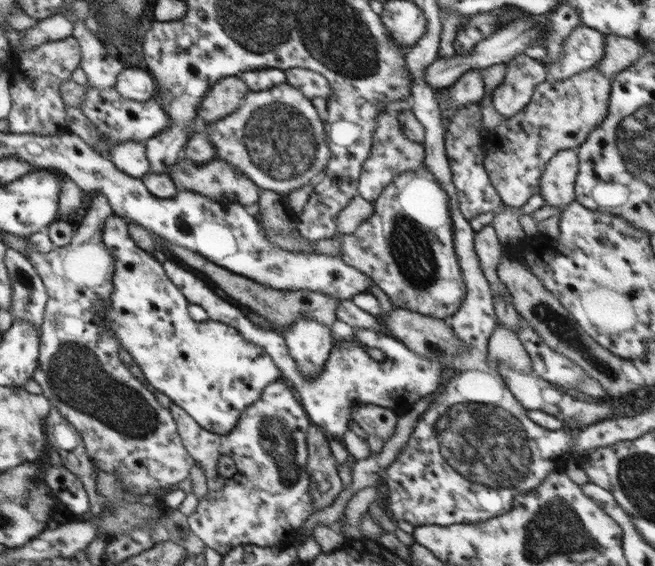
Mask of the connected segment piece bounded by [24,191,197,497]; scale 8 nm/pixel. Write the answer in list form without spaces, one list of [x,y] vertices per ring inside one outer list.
[[[94,191],[91,197],[87,199],[87,205],[84,212],[81,214],[84,219],[82,222],[75,225],[76,229],[70,244],[63,247],[55,247],[50,252],[44,254],[36,251],[36,249],[30,245],[29,240],[27,240],[28,237],[24,237],[29,246],[28,250],[26,250],[26,252],[28,252],[27,259],[37,270],[48,293],[48,302],[45,306],[44,318],[41,324],[42,340],[39,350],[39,365],[34,373],[33,380],[42,387],[43,396],[50,399],[58,412],[60,412],[60,415],[66,418],[67,422],[72,424],[72,426],[77,429],[77,432],[82,435],[86,453],[88,453],[95,468],[100,468],[108,473],[112,473],[123,484],[125,491],[130,492],[133,496],[143,497],[144,494],[155,494],[154,490],[160,490],[160,488],[166,488],[166,486],[170,486],[170,484],[183,482],[188,478],[190,468],[197,462],[195,458],[192,458],[192,456],[186,452],[186,444],[184,444],[182,436],[178,432],[178,421],[172,420],[168,409],[163,408],[159,402],[156,402],[154,394],[152,394],[142,382],[138,382],[138,380],[128,372],[128,368],[122,366],[122,362],[120,362],[120,358],[118,358],[118,344],[120,344],[120,338],[117,334],[114,334],[112,330],[108,330],[108,322],[107,319],[104,318],[104,309],[108,309],[108,307],[112,305],[111,296],[112,292],[115,292],[114,278],[116,262],[115,256],[111,254],[107,244],[103,242],[103,229],[104,226],[106,226],[107,218],[112,214],[113,210],[111,209],[111,203],[108,202],[107,195],[102,194],[102,191]]]

